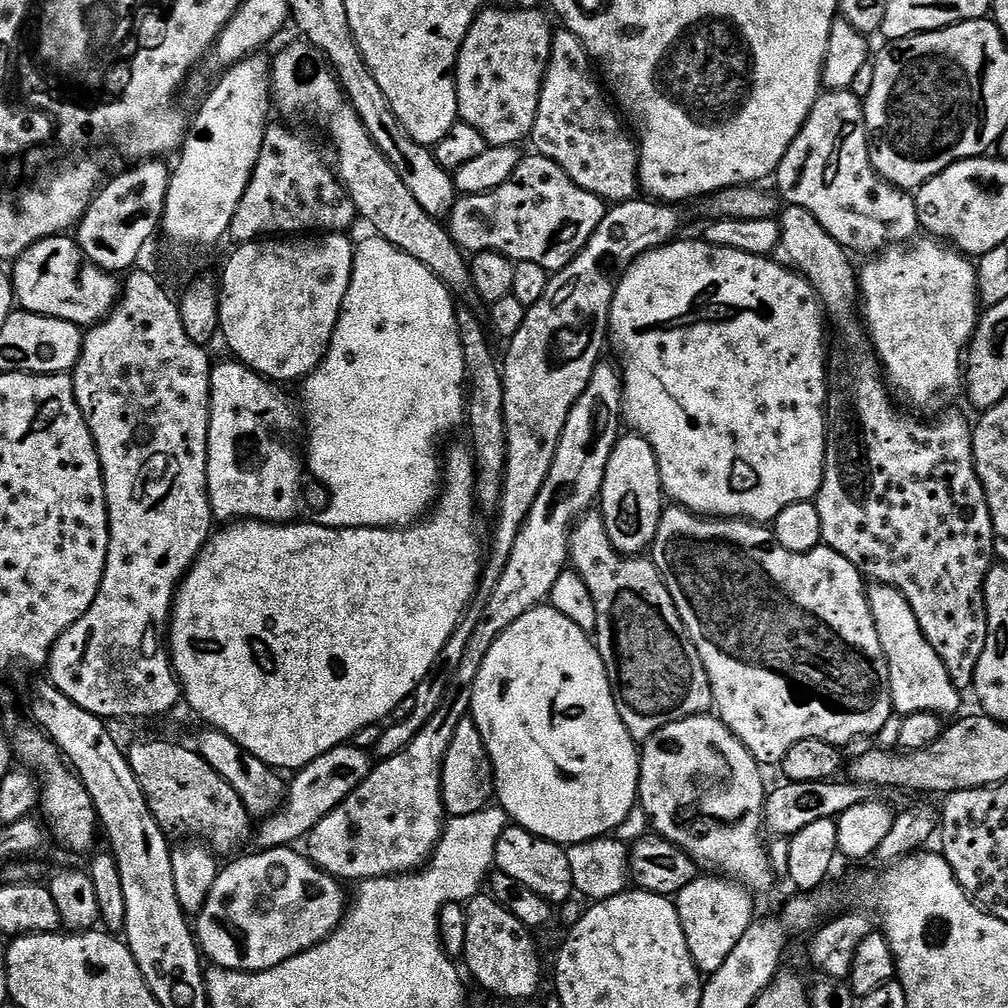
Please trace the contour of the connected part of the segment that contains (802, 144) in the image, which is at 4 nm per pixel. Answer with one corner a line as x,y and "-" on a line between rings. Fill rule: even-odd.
850,90
821,91
802,130
794,142
790,142
782,162
776,167
775,180
783,199
785,196
794,207
809,212
821,224
822,231
834,237
849,253
879,254
891,245
911,241
921,231
915,195
894,187
874,170
868,149
868,127
864,125
864,106

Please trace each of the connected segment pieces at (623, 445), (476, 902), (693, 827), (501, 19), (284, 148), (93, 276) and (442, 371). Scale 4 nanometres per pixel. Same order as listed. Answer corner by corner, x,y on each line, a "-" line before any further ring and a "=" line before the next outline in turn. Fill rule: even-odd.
635,434
621,435
610,454
598,501
599,515
604,517
604,529
623,556
640,556
652,547
660,515
664,513
666,497
660,484
660,471
654,450
646,438
=
477,894
467,901
468,921
464,924
462,939
465,942
463,963
468,963
467,975
477,980
488,992
501,996
504,1000
528,1000
540,992
540,979
544,968
540,965
540,952
536,949
533,929
528,928
518,918
488,894
=
705,714
703,716
682,718
678,722
670,722
670,726
658,730
654,735
643,741
640,754
638,804
645,808
655,835
660,836
663,840
670,841
674,846
678,846
690,859
695,860
701,869
718,870
721,877
734,880
737,884
744,885
745,888
751,890
753,893
759,894
759,892
766,891
772,884
772,864
768,861
768,852
764,849
764,840
760,837
760,832
762,833
762,829
764,828
764,801
766,799
764,776
760,772
763,772
761,765
756,763
756,760
750,754
750,750
746,750
744,743
715,715
-
747,852
752,852
752,868
743,868
742,865
736,864
=
501,6
501,8
485,7
476,15
476,20
470,26
470,30
466,34
466,38
462,42
462,50
460,57
456,60
456,97
458,98
458,110
460,111
459,119
463,123
474,126
474,130
478,130
478,134
482,134
482,138
486,138
489,146
497,148
498,146
506,146
507,144
516,146
521,142
527,141
532,134
532,127
536,121
538,114
538,98
540,97
540,85
544,82
544,72
548,69
548,59
550,58
550,50
552,49
552,37
554,35
554,27
548,21
549,13
540,8
510,8
=
269,127
268,132
264,136
264,145
262,146
262,154
258,154
258,162
254,166
254,174
250,178
250,182
246,186
246,194
242,194
242,202
238,202
238,210
234,210
234,218
228,227
228,236
236,239
236,242
251,242
261,238
272,238
277,234
327,234
329,232
347,233
348,227
358,220
358,213
355,202
348,195
347,190
340,183
340,179
336,172
330,167
326,161
320,157
320,152
303,136
300,132
291,132
288,128
=
71,235
46,237
14,260
10,275
15,303
25,312
65,320
87,330
111,314
121,297
122,284
115,275
88,260
=
381,238
364,240
355,245
352,281
324,360
310,375
304,377
299,403
306,417
306,468
328,491
328,505
318,516
327,528
394,528
419,521
435,505
442,491
442,456
436,453
436,439
455,430
466,416
466,373
460,331
456,325
457,305
452,304
453,293
448,285
422,262
411,257
389,241

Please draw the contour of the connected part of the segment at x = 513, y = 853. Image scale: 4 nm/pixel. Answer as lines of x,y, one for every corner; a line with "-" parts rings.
510,826
498,838
495,867
515,881
529,887
535,894
553,906
563,906
573,899
570,863
561,845
543,840
541,836
530,834
525,828

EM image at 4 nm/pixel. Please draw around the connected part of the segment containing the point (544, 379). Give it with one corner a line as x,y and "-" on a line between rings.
633,198
630,200
622,200
613,203
611,207
609,207
607,211
605,211
602,222
598,226
598,230
594,230
594,234
588,239
583,250
581,250
580,253
576,255
576,257
573,258
573,260
571,260
571,262
569,262
564,269
562,269
561,272
555,273
555,275
553,275
551,279
549,279
546,290
538,298
538,302
531,304
527,311
525,311
524,321
522,322
522,326
518,330
518,334
514,334
511,338
510,343
507,345
507,348
509,347
508,357
506,357
505,360
503,357
502,375
504,378
504,429
506,430
506,438
508,439
508,462
504,467
504,489
500,492
500,503
498,505
498,511
500,511
500,521
498,521
496,524
496,533
494,533
492,536
492,548
490,544
490,551
487,553
486,563
482,568
480,586
476,589
476,599
472,601
468,611
465,612
464,617
460,619
460,625
456,627
454,634
446,642
446,646
442,650
442,654
438,654
436,665
432,667
432,670
431,672
429,672
428,676
426,678
422,678
422,682
420,684
417,684
414,693
414,701
416,700
416,705
414,705
413,708
410,709
409,712
406,713
405,716
397,722
397,724
389,723
387,725
387,727
389,726
389,728
381,734
380,741
378,741
378,736
378,739
375,741
375,744
377,743
377,753
375,752
375,755
377,757
387,758
389,756
393,756
394,754
398,754
402,750
406,750
406,746
410,746
410,742
414,739
415,736
420,733
422,726
426,726
426,722
438,710
438,706
442,702
442,698
444,697
446,690
448,689
448,683
452,681
454,670
458,670
458,666
462,666
462,654
466,654
466,646
470,646
470,634
474,634
474,626
478,626
478,618
482,614
482,610
486,606
486,602
490,602
490,594
494,594
494,588
498,586
498,580
502,578
502,572
506,570
506,566
510,562
510,550
514,550
514,542
518,542
518,534
522,530
522,526
524,525
526,518
530,514
530,506
534,506
534,498
538,498
538,494
542,490
542,486
544,485
546,478
550,474
550,466
554,466
554,454
558,454
558,442
562,438
562,430
566,426
566,418
570,418
570,410
574,406
574,402
578,402
578,398
582,394
582,390
586,390
586,386
590,382
590,378
594,374
594,370
596,369
597,364
601,363
602,356
600,356
600,351
603,350
604,344
606,348
606,337
609,335
608,315
610,314
610,310
612,309
612,299
614,298
614,294
616,293
616,285
622,275
622,270
628,268
631,264
633,264
635,260
638,259
639,256
641,256
642,253
650,251
651,248
661,248
663,244
669,243
669,241
671,241
673,237
675,237
677,233
679,233
676,232
680,228
680,212
678,209
676,209
679,207
673,206
668,202
657,202
652,198
643,198
644,200
640,199
641,198

